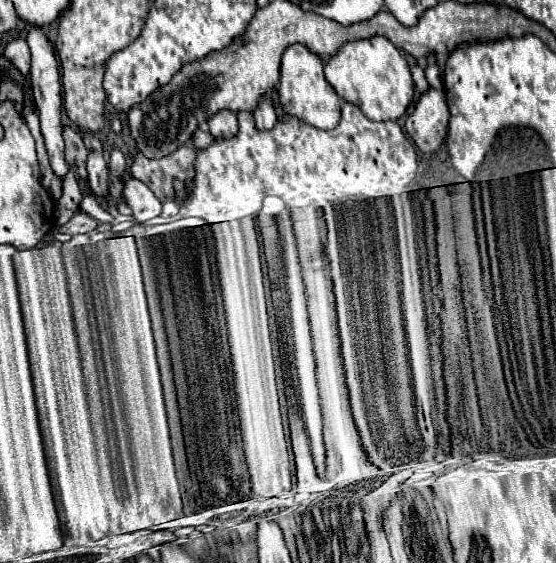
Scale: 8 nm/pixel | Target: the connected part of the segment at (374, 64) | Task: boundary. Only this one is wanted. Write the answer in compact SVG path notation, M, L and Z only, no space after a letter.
M368 37L344 43L324 65L324 75L340 99L358 105L372 121L396 121L406 113L414 97L414 81L408 61L386 37Z

